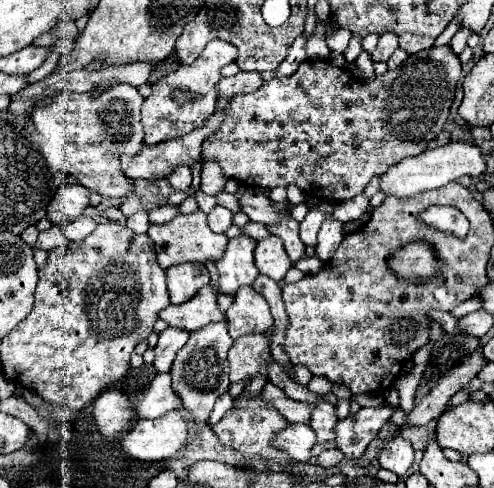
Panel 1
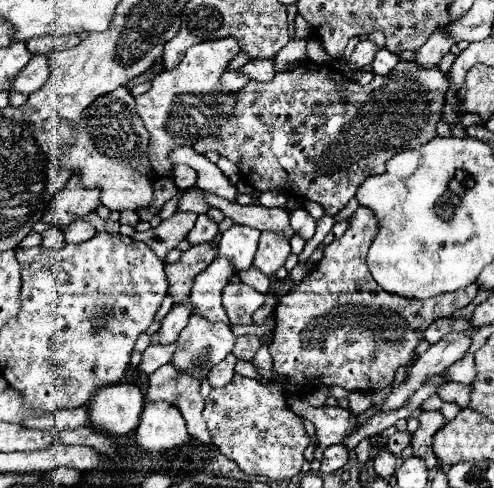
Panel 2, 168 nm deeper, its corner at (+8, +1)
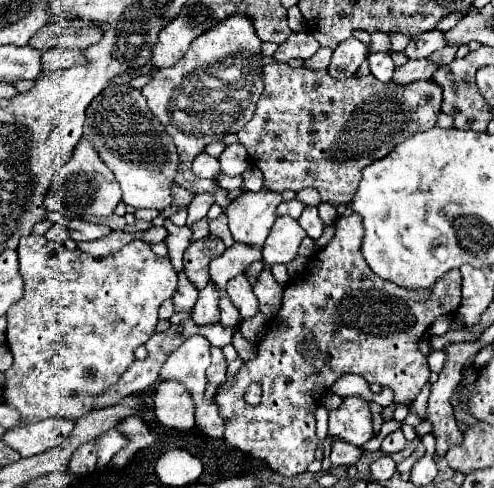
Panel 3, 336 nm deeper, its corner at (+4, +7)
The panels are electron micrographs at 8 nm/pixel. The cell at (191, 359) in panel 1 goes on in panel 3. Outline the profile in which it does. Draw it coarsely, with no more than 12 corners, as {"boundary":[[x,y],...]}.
{"boundary":[[208,283],[192,309],[196,325],[220,323],[218,291]]}

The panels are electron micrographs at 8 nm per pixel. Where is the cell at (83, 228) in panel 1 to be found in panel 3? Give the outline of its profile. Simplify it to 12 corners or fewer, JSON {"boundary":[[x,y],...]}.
{"boundary":[[72,219],[68,235],[76,243],[94,241],[110,233],[104,223]]}

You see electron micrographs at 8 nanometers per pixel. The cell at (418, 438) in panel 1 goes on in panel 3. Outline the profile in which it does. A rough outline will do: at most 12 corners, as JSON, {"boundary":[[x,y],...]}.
{"boundary":[[400,429],[388,433],[382,451],[396,453],[406,447],[406,437]]}

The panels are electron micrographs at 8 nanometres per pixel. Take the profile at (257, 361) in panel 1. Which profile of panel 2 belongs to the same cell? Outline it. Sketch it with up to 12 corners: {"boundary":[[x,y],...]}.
{"boundary":[[230,353],[208,371],[212,387],[224,387],[234,377],[236,357]]}

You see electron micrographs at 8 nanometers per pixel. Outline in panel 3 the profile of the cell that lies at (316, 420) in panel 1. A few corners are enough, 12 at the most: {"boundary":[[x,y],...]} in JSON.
{"boundary":[[364,399],[330,411],[328,437],[360,447],[372,439]]}

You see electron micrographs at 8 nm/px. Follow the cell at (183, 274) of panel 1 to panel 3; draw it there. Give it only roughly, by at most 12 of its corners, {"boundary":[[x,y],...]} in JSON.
{"boundary":[[209,235],[184,253],[184,273],[200,291],[208,285],[208,263],[224,253]]}

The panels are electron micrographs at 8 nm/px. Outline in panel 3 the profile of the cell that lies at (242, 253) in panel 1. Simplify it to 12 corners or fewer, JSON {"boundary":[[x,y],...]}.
{"boundary":[[248,191],[226,211],[234,241],[262,247],[280,193]]}

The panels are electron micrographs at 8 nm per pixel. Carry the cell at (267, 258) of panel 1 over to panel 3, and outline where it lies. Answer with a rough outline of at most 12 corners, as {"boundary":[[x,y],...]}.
{"boundary":[[278,217],[262,245],[266,265],[290,263],[306,231]]}

